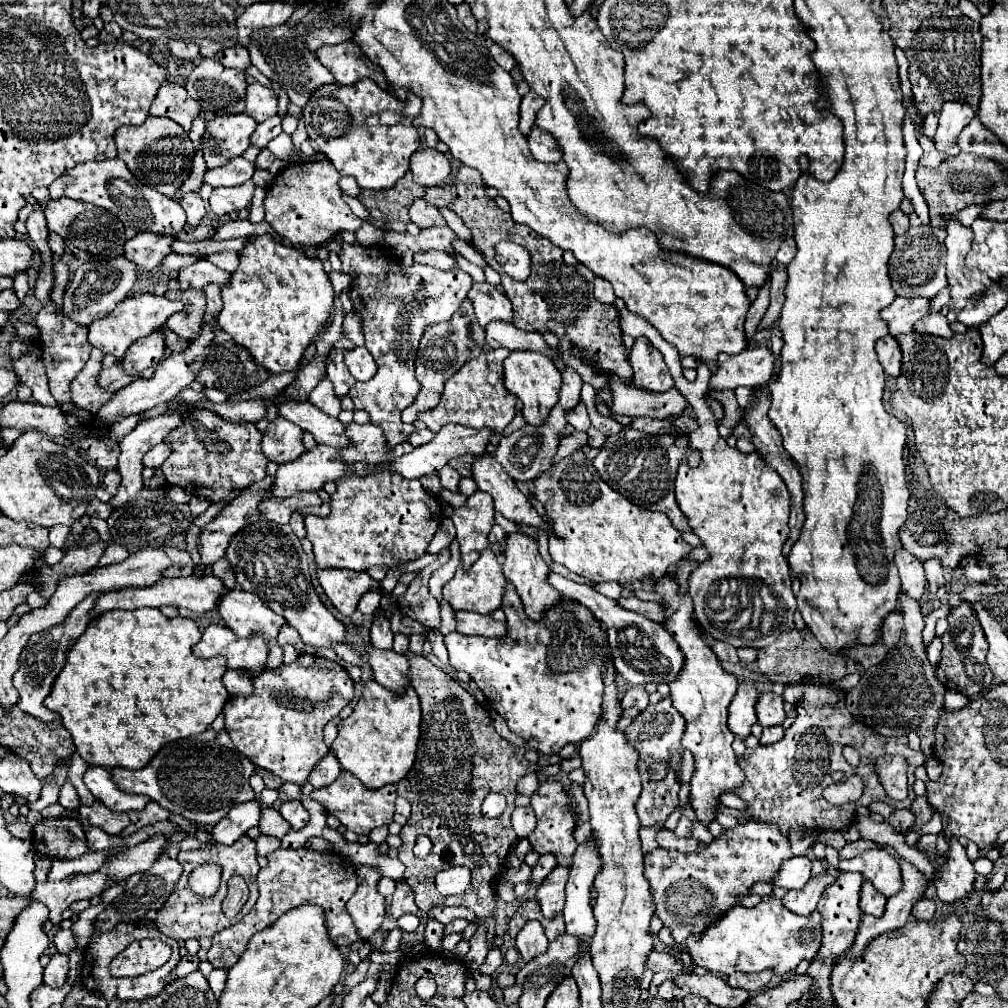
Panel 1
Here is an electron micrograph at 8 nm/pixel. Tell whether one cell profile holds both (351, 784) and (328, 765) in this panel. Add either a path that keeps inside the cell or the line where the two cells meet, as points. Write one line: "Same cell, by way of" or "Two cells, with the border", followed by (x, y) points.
Two cells, with the border (314, 789), (321, 789), (327, 787), (328, 785), (331, 785), (334, 781), (336, 781), (336, 779), (338, 779), (340, 773), (342, 772)

